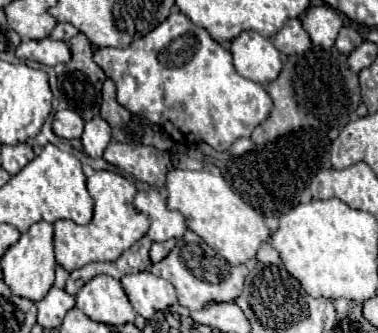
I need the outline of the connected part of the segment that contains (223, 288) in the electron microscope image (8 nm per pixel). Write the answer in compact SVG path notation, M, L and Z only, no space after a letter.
M186 232L172 252L158 264L152 266L152 274L170 280L176 288L178 302L188 310L202 310L206 302L232 302L244 290L244 280L248 276L246 266L230 266L220 254L216 254L198 234Z

